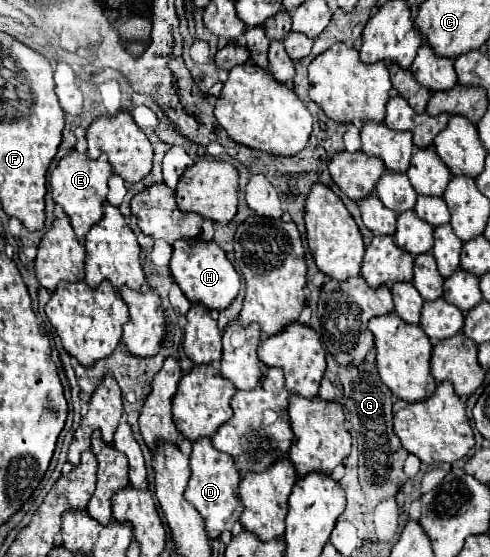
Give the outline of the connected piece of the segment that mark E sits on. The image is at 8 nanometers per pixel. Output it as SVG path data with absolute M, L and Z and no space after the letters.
M71 149L57 165L57 169L53 169L51 173L51 193L55 203L59 203L63 207L63 211L69 215L73 229L79 237L79 241L85 241L87 231L91 229L91 225L95 225L101 217L103 217L103 201L107 195L107 179L111 175L111 165L107 155L101 155L99 159L89 159L87 151L79 153L77 149Z

